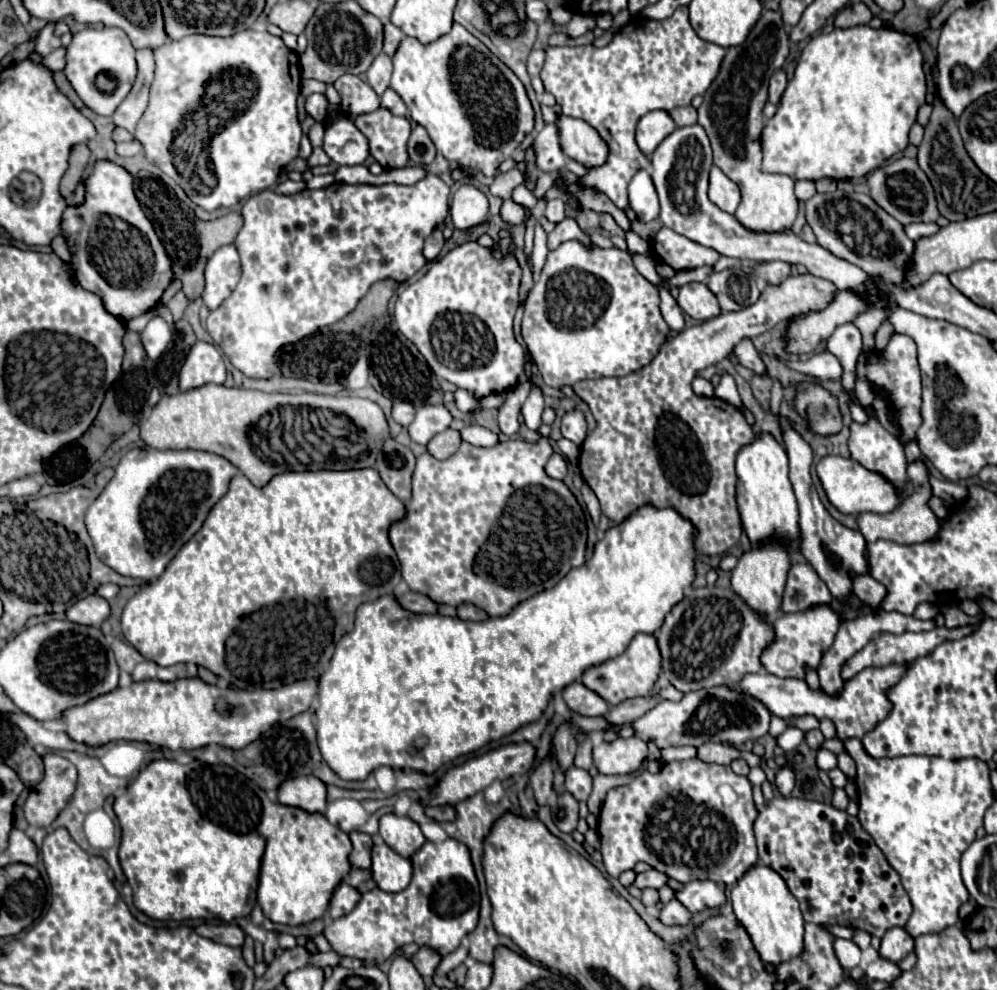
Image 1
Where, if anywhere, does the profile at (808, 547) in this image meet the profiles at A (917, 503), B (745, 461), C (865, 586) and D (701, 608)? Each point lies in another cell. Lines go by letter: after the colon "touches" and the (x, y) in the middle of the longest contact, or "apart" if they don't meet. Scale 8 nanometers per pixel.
A: touches (862, 535)
B: touches (793, 491)
C: touches (852, 580)
D: apart

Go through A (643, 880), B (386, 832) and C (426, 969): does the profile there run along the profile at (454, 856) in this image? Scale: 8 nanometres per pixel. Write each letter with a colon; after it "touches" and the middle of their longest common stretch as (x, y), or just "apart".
A: apart
B: touches (418, 849)
C: touches (432, 947)

